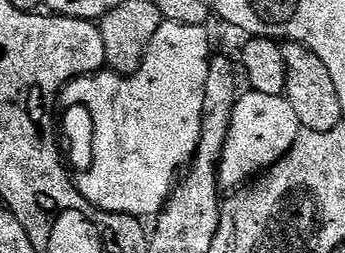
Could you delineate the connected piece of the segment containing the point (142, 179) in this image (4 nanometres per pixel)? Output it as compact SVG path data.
M172 24L171 26L162 26L158 30L156 39L152 41L148 48L147 55L144 56L144 62L137 72L131 76L119 76L117 72L111 70L101 70L90 76L78 76L71 83L65 85L62 90L63 99L69 105L84 105L89 108L93 115L94 132L96 134L96 160L92 167L87 171L81 171L75 177L76 189L95 206L101 208L103 212L117 212L120 216L134 216L145 218L144 216L155 217L164 211L165 204L174 191L174 185L177 183L176 171L185 165L196 155L196 148L199 147L200 135L203 130L204 99L206 98L208 64L214 55L212 44L208 41L209 29L204 26L190 26L189 24Z

